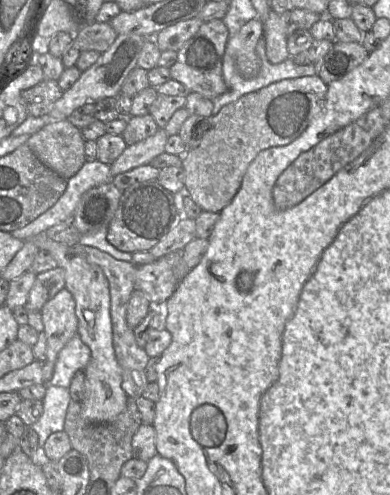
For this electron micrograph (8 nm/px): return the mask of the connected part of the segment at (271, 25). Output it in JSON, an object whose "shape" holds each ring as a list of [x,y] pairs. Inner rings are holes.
{"shape":[[[271,9],[263,22],[263,39],[269,62],[278,64],[290,57],[287,50],[286,15],[280,15]]]}

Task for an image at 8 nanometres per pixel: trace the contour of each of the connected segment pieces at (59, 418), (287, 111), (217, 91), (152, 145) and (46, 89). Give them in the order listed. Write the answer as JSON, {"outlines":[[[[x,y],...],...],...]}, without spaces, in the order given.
{"outlines":[[[[47,386],[43,403],[43,413],[31,428],[38,436],[39,446],[43,447],[47,438],[64,430],[65,418],[71,396],[67,388]]],[[[319,76],[274,82],[247,93],[205,119],[200,119],[182,159],[184,190],[202,211],[220,213],[237,194],[255,157],[271,147],[297,139],[321,111],[328,86]]],[[[223,20],[203,22],[199,30],[177,51],[177,60],[169,68],[171,79],[181,83],[187,92],[197,93],[209,100],[224,94],[227,85],[223,79],[222,66],[229,31]]],[[[160,129],[156,134],[127,146],[121,155],[114,160],[110,166],[111,176],[129,171],[133,168],[150,164],[150,162],[164,152],[164,147],[168,135],[164,129]]],[[[43,79],[35,86],[23,90],[21,98],[29,116],[43,117],[49,113],[52,105],[62,93],[56,80]]]]}

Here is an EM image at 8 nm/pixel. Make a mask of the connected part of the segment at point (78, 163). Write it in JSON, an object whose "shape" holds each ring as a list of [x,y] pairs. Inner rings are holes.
{"shape":[[[66,119],[46,124],[25,144],[46,167],[68,180],[86,162],[85,141],[81,129]]]}

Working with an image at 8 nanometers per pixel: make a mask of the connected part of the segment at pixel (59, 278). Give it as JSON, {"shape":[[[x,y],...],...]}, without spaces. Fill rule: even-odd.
{"shape":[[[54,269],[36,275],[33,286],[29,291],[25,309],[40,312],[43,305],[65,288],[63,269]]]}

